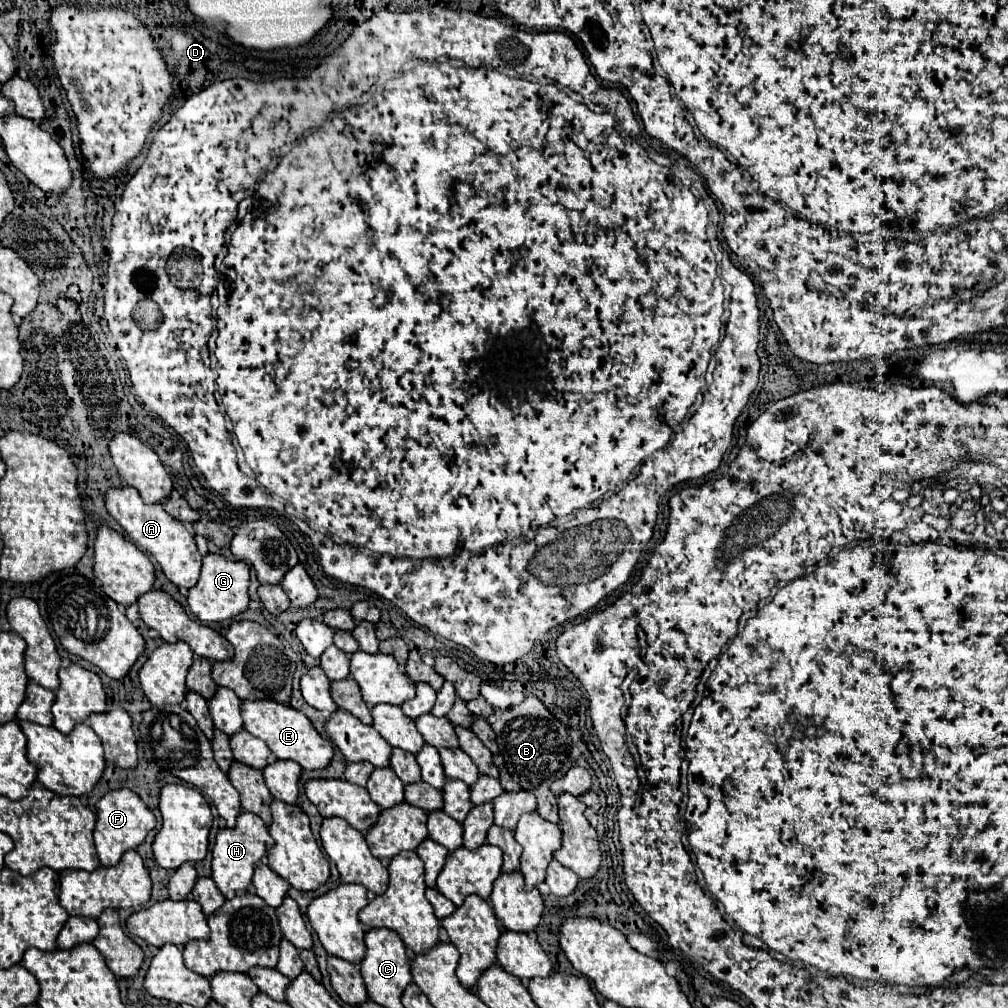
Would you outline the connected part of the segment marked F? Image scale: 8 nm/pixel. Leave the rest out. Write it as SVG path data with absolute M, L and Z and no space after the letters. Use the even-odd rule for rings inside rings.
M111 789L97 803L97 823L95 823L95 849L101 859L101 865L115 865L121 855L129 849L135 849L145 841L145 835L155 827L155 815L141 801L141 797L129 789Z

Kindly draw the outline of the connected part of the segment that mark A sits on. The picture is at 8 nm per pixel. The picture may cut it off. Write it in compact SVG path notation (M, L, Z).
M119 487L119 489L109 489L105 493L105 507L107 507L109 515L123 527L123 531L129 535L129 539L141 551L155 557L155 561L161 565L165 577L171 583L175 583L177 587L187 587L187 589L197 583L199 569L201 569L201 555L197 551L195 539L181 521L177 521L175 517L169 517L169 513L165 513L163 505L147 505L141 501L137 489Z

